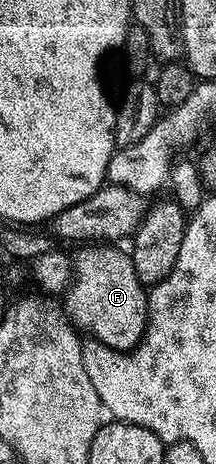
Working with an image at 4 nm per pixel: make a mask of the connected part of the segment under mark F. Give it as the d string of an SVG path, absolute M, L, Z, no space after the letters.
M99 243L80 249L73 264L71 288L65 294L65 312L71 324L110 349L134 349L147 330L148 290L139 282L130 252Z

